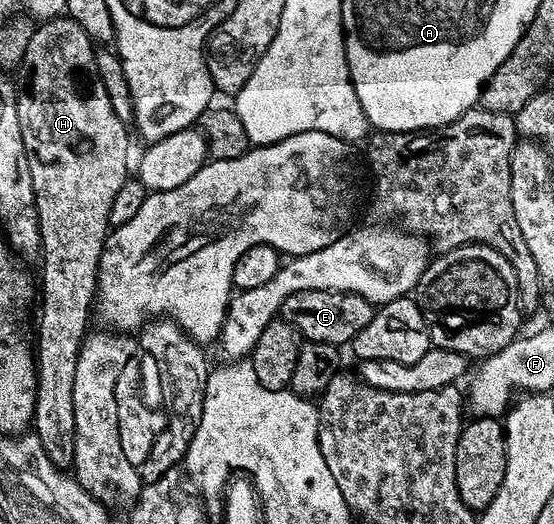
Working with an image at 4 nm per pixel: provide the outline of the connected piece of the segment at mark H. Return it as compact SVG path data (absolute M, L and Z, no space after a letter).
M61 16L54 17L50 20L41 21L30 33L28 50L25 51L23 67L30 71L30 80L26 88L19 89L17 98L17 118L20 121L20 134L24 142L24 150L28 158L28 166L32 174L32 190L36 194L36 214L38 215L38 225L40 226L40 238L42 247L40 257L42 256L42 313L38 316L38 348L36 344L36 375L38 381L34 387L34 418L32 421L33 435L40 438L40 446L44 446L44 454L52 458L56 467L66 470L73 465L74 455L76 454L76 409L72 406L72 385L76 382L76 358L82 349L82 342L88 335L86 327L92 320L92 309L96 304L96 295L98 293L98 266L100 264L100 254L106 245L106 238L111 231L109 214L112 210L112 202L116 199L116 194L124 186L128 179L126 167L130 164L130 136L128 125L120 122L112 104L108 99L107 91L104 90L102 83L95 81L90 94L82 94L74 80L74 76L84 68L90 68L93 63L94 44L90 36L84 33L80 24L74 19Z

